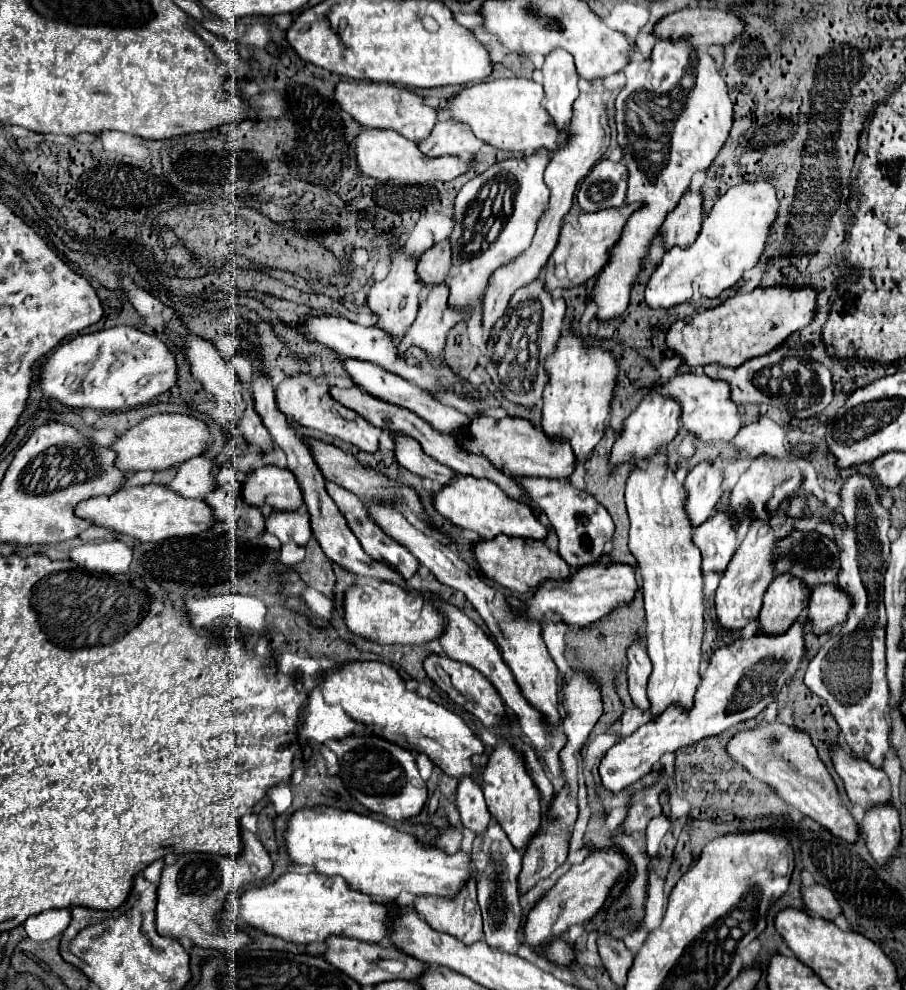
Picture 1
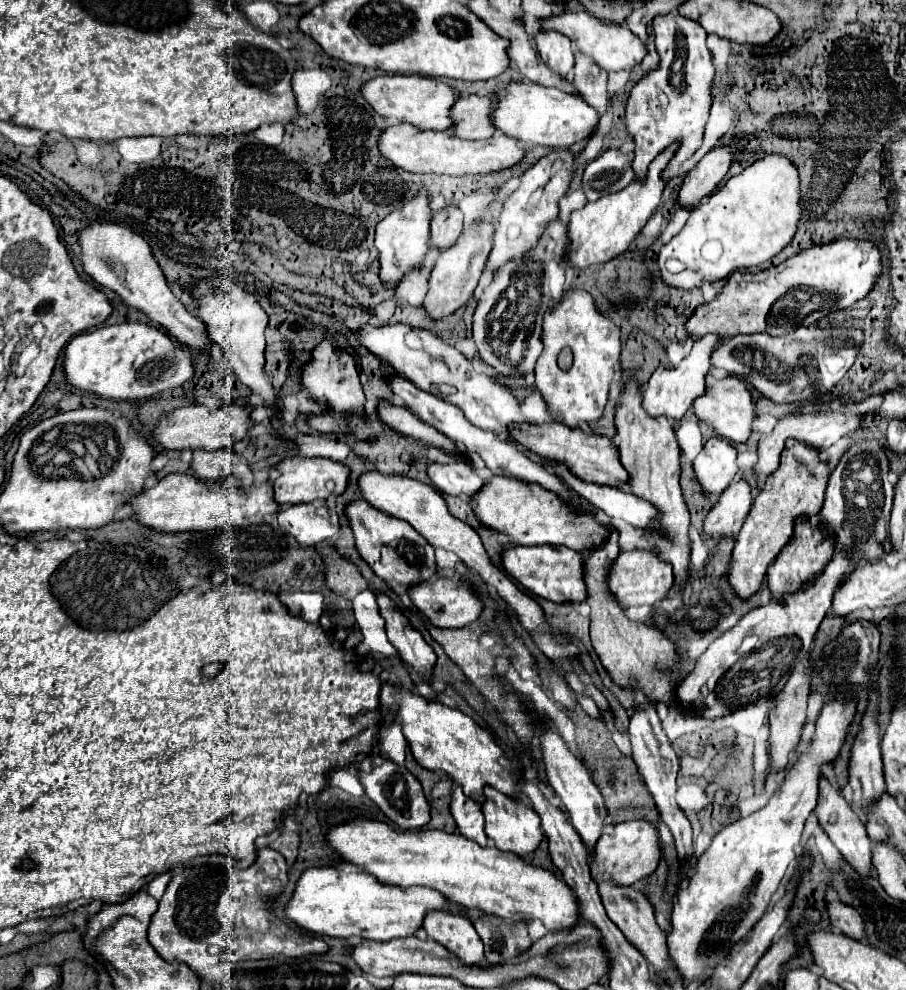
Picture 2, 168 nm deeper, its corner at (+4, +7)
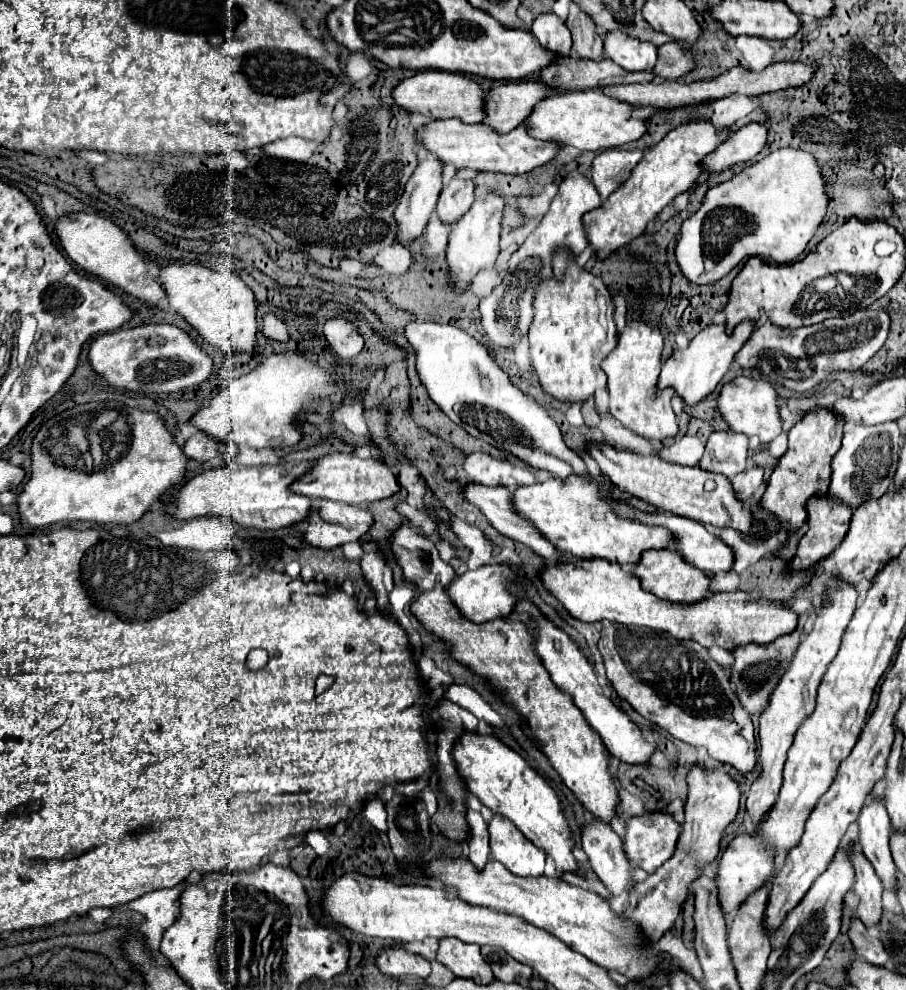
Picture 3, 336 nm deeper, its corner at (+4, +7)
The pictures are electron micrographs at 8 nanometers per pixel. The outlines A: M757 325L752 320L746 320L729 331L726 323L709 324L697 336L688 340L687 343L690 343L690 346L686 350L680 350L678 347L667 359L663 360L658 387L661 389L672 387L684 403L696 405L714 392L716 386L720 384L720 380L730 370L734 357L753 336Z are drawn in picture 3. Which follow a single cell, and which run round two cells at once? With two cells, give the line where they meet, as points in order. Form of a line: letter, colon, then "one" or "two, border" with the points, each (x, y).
A: one

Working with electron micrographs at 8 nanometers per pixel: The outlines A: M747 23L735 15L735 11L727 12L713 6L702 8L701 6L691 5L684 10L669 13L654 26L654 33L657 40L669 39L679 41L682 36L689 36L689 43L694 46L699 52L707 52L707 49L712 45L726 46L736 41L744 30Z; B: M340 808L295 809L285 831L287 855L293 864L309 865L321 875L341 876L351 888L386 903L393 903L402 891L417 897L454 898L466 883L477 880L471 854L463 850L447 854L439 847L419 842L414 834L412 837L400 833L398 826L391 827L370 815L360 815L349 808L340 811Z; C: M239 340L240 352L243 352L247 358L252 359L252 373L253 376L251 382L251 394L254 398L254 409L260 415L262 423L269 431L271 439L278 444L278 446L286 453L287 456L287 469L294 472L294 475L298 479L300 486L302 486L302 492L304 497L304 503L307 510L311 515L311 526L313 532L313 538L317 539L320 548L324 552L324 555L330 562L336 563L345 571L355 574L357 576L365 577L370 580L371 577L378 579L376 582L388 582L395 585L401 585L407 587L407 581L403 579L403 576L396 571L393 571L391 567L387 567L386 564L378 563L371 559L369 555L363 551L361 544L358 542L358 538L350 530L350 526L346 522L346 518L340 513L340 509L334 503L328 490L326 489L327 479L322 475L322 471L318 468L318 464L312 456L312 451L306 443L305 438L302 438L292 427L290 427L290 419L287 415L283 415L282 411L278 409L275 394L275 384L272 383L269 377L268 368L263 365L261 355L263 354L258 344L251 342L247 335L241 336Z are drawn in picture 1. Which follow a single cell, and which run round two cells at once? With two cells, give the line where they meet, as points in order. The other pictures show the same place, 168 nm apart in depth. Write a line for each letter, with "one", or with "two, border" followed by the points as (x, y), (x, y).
A: one
B: one
C: one

